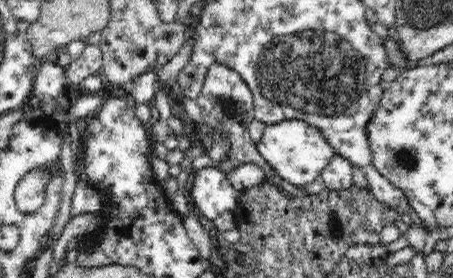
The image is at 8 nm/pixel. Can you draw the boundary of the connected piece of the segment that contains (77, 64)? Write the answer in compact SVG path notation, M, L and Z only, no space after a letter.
M87 43L81 56L65 67L64 74L70 83L70 89L80 91L81 83L85 77L98 74L102 69L102 58L103 51L100 49L100 45Z

